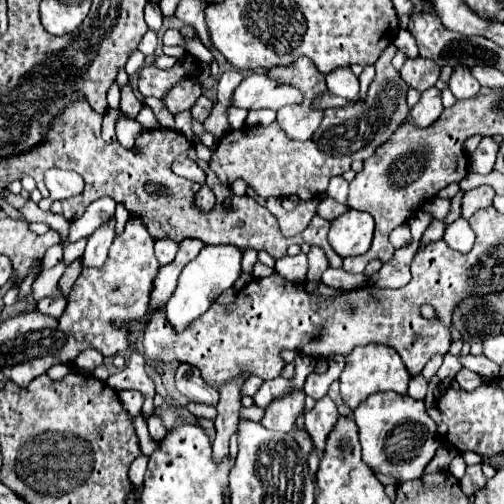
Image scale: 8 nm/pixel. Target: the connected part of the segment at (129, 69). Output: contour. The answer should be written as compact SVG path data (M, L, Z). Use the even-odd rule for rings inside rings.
M135 50L130 54L130 58L125 66L125 71L128 76L133 76L140 71L145 63L145 56L139 51Z

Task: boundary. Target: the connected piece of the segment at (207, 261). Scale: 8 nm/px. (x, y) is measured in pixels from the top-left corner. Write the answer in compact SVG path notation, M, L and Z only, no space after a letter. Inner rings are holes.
M204 246L200 254L184 266L178 278L178 286L174 294L166 302L166 318L172 322L176 330L184 330L194 318L202 316L208 306L222 294L224 290L232 288L242 272L242 250L236 246Z

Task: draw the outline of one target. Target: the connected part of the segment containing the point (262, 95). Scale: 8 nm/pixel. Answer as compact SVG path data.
M252 72L234 90L230 102L234 108L244 108L244 110L258 110L258 108L278 110L284 104L292 104L300 100L302 94L296 88L274 82L262 72Z

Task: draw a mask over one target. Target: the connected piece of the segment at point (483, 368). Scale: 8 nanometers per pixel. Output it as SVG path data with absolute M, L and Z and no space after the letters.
M462 356L460 358L460 364L480 376L484 376L486 380L492 380L492 378L498 378L498 370L500 366L494 364L492 360L488 360L486 356Z

